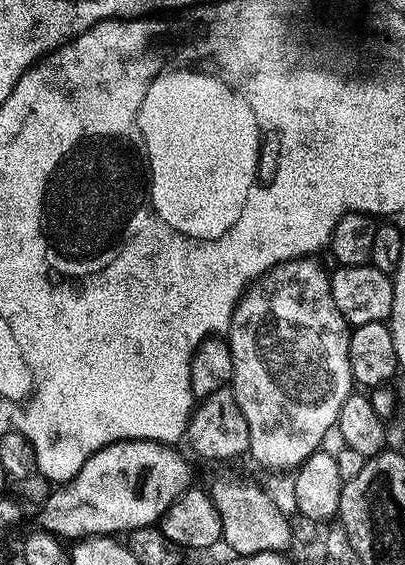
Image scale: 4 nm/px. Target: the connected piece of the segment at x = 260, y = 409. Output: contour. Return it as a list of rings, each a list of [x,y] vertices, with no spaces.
[[[311,258],[301,260],[291,260],[288,264],[272,268],[266,278],[250,289],[239,301],[235,308],[235,313],[231,319],[231,331],[229,333],[229,343],[233,354],[233,378],[230,382],[230,389],[235,393],[237,406],[241,406],[241,414],[245,414],[245,422],[249,422],[249,456],[255,459],[263,468],[268,468],[271,472],[287,472],[304,464],[314,452],[320,451],[323,439],[327,436],[327,431],[334,429],[339,422],[339,411],[345,402],[345,398],[352,395],[353,381],[349,370],[349,338],[351,333],[349,325],[344,320],[341,313],[335,309],[331,303],[331,281],[328,273],[322,272],[315,265],[316,261]]]

